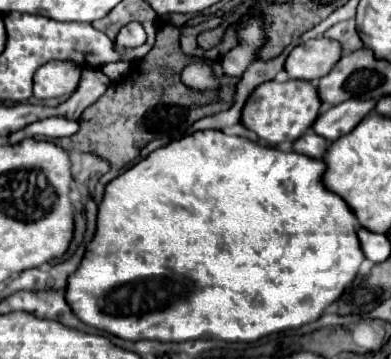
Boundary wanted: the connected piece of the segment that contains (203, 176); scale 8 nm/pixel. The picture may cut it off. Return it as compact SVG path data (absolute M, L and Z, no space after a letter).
M203 130L181 140L175 140L155 152L145 160L119 174L105 186L105 196L97 212L97 228L93 240L87 244L85 256L79 268L67 280L67 304L75 316L97 330L105 330L121 340L157 340L157 342L187 342L187 340L225 340L225 342L255 342L267 334L299 328L303 324L315 322L321 312L335 302L343 288L355 278L361 262L365 260L359 250L359 240L355 234L357 220L349 206L339 200L321 184L325 164L321 160L307 158L297 152L279 152L275 148L265 148L261 144L249 142L239 136L227 136L219 130Z

